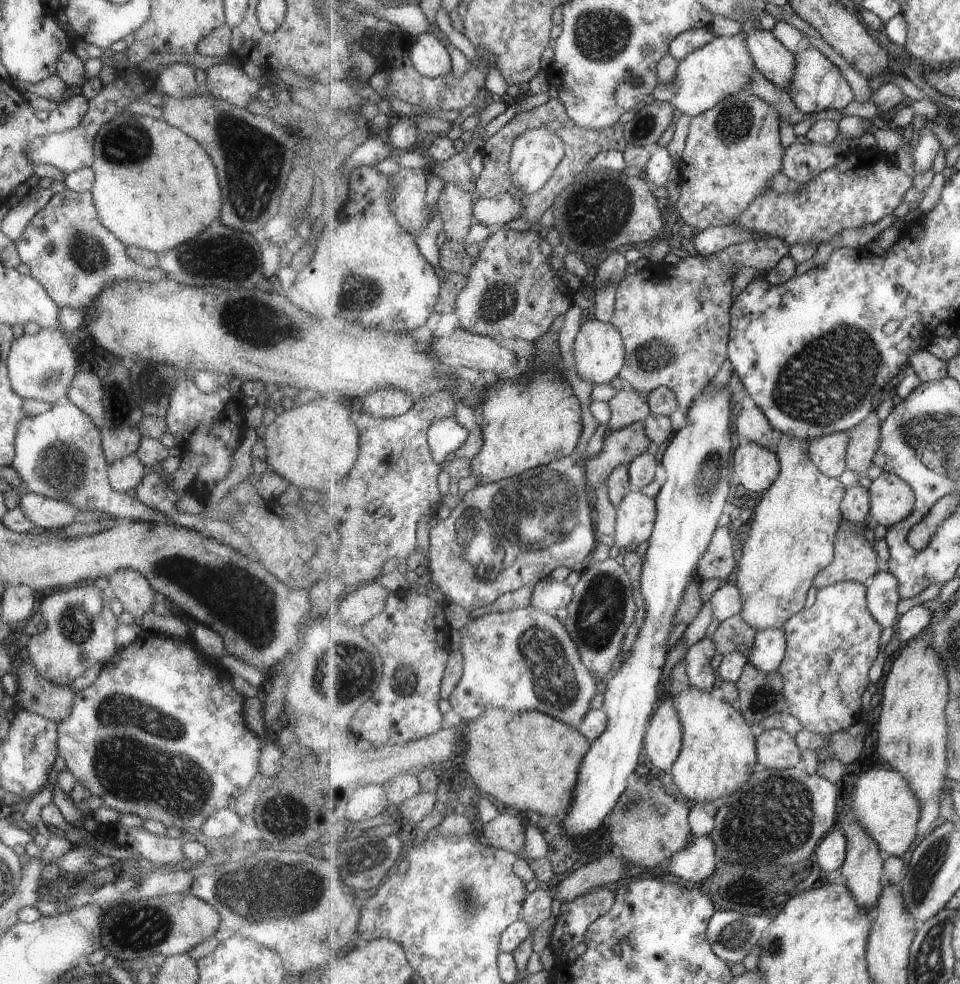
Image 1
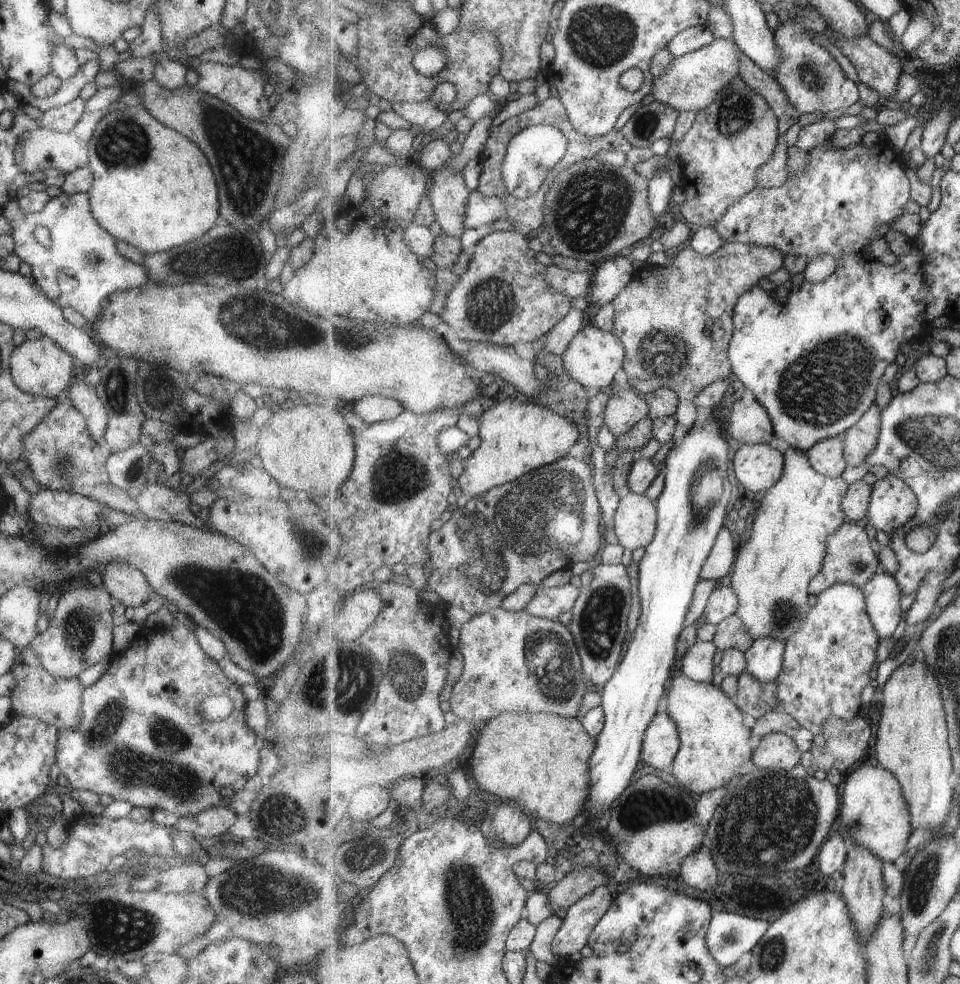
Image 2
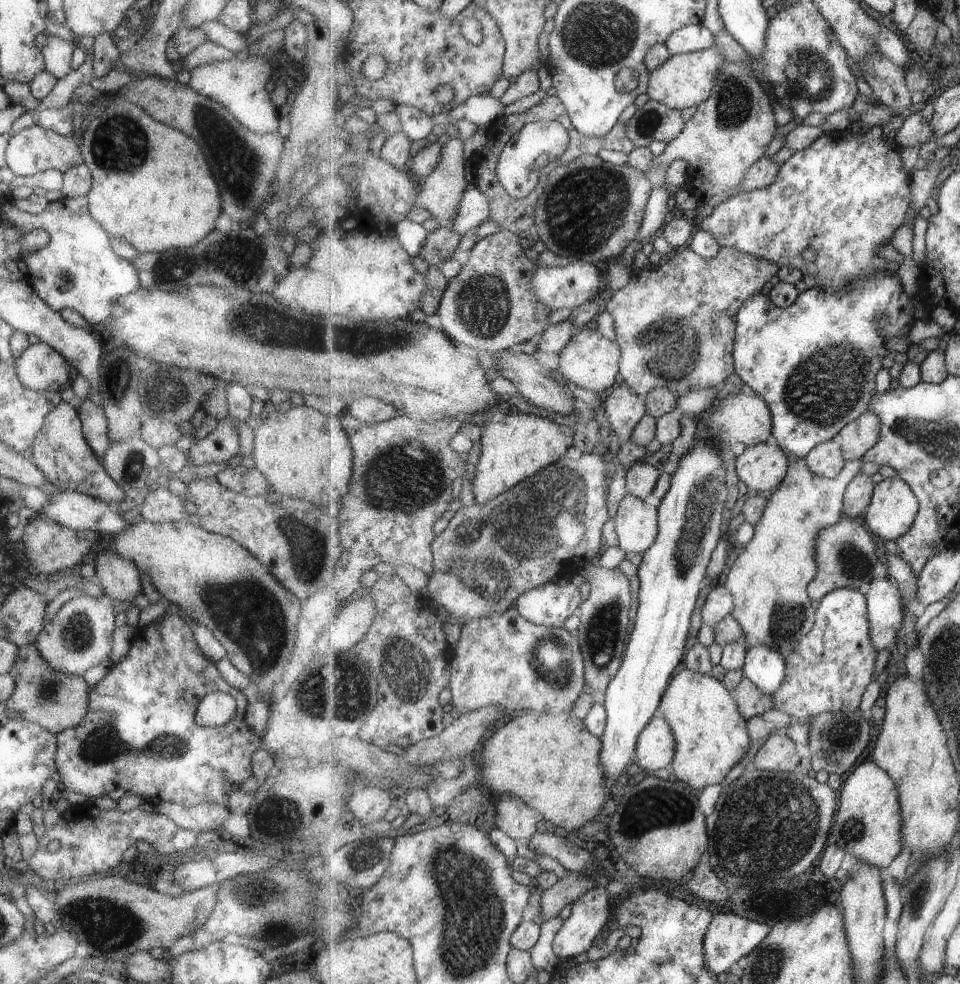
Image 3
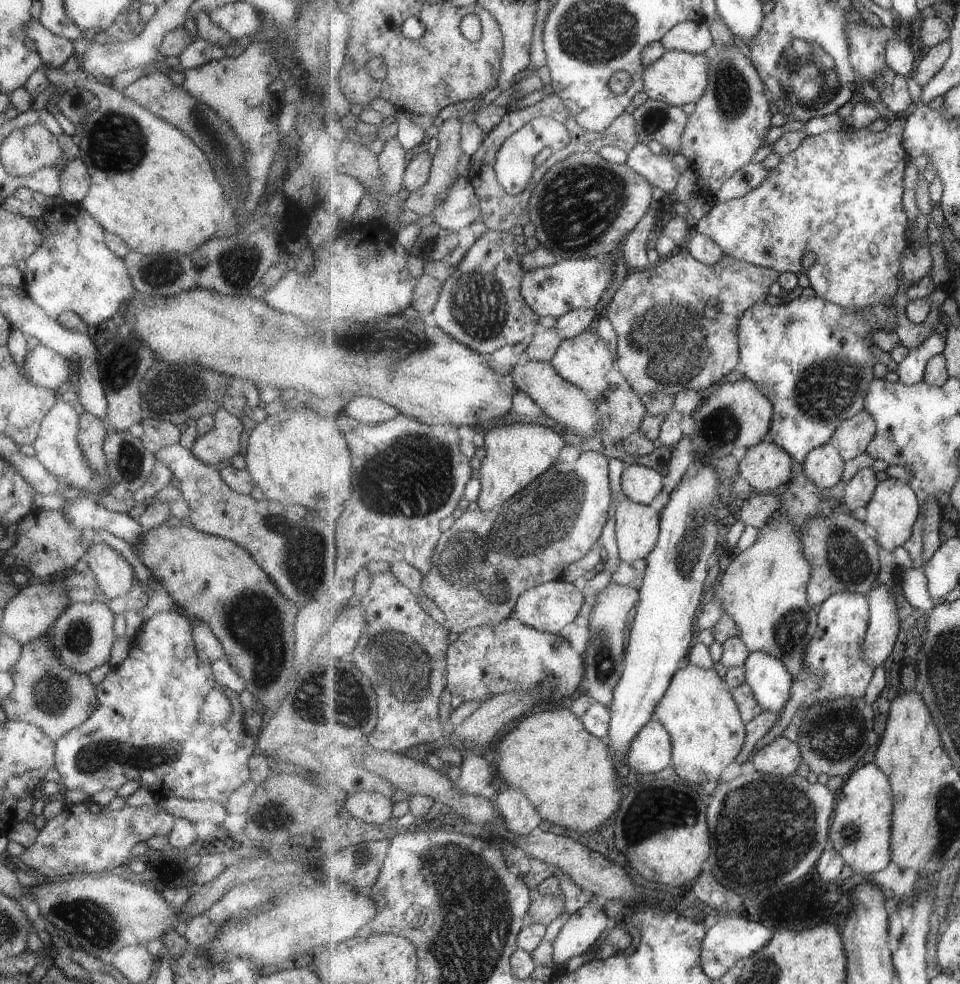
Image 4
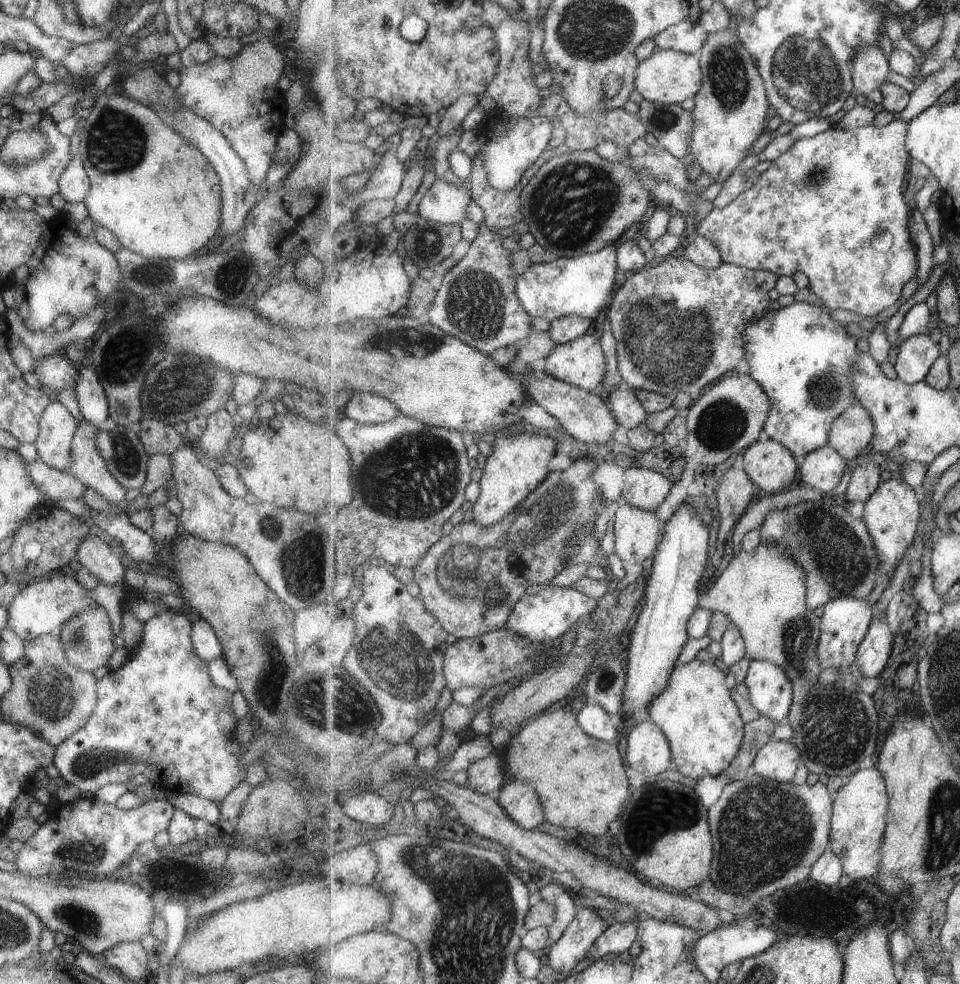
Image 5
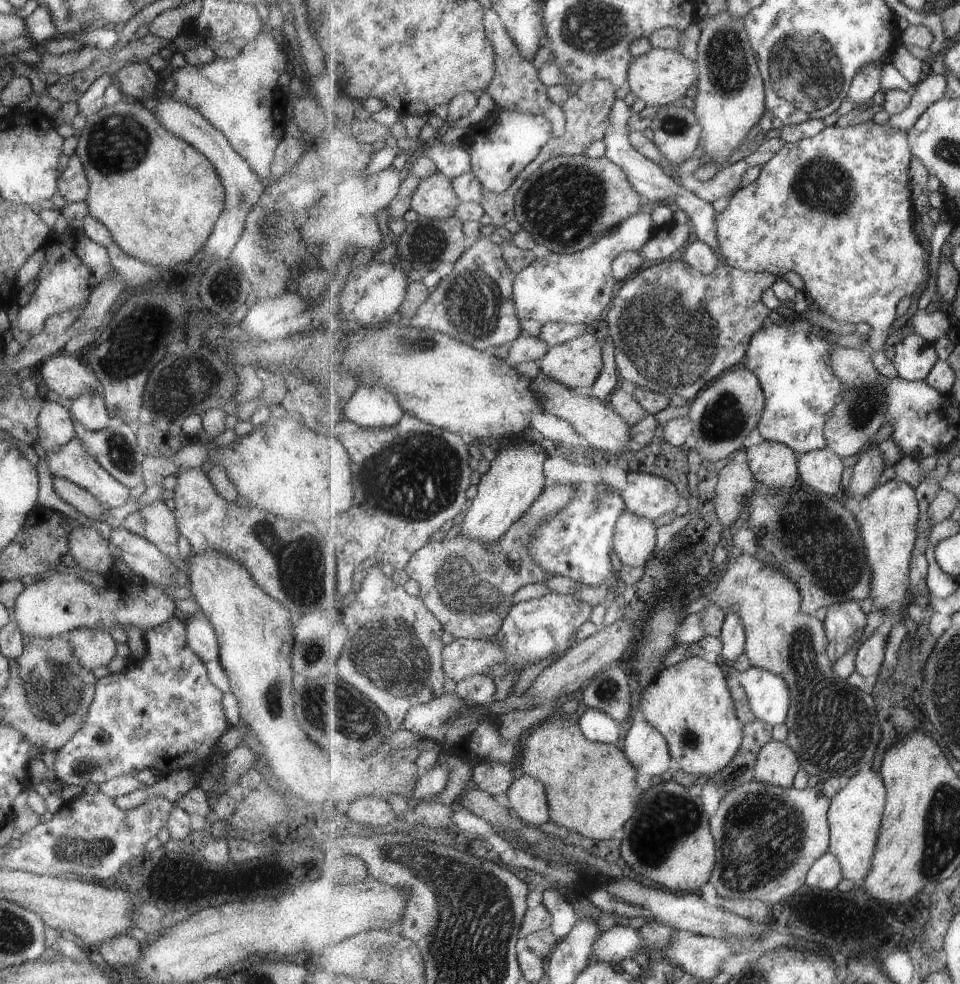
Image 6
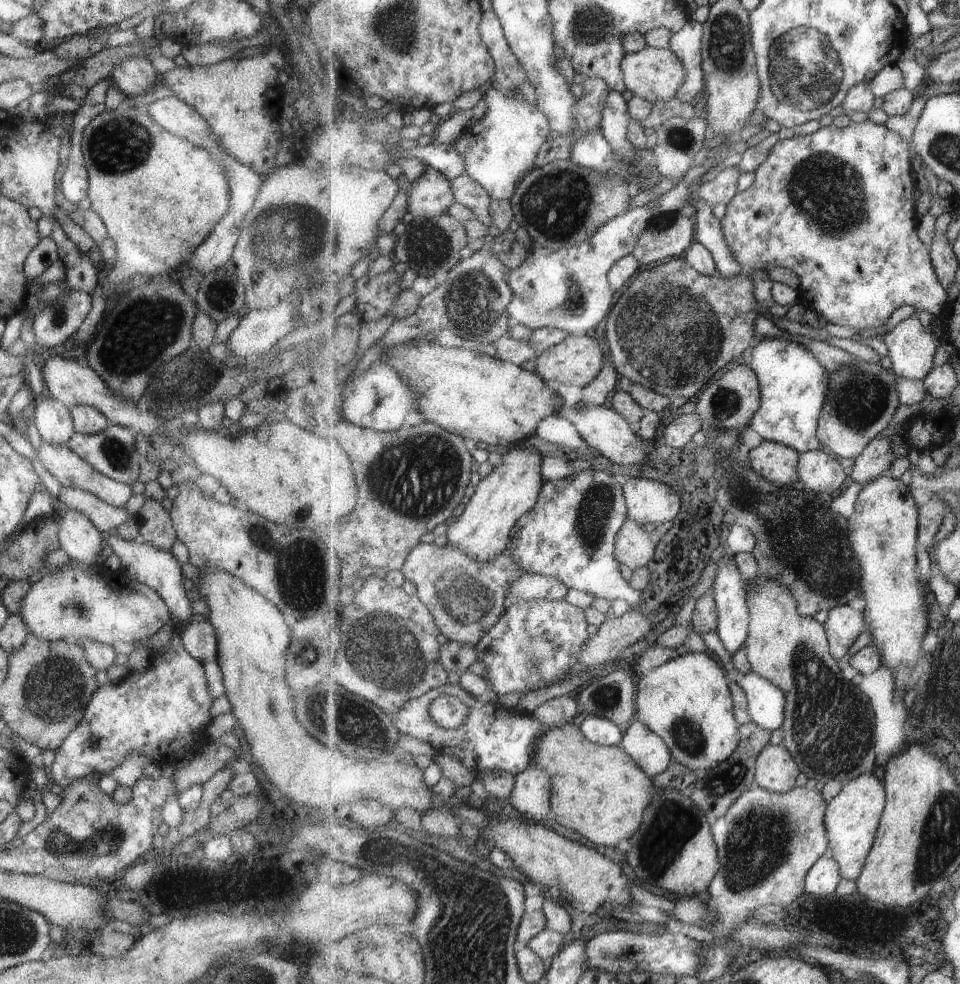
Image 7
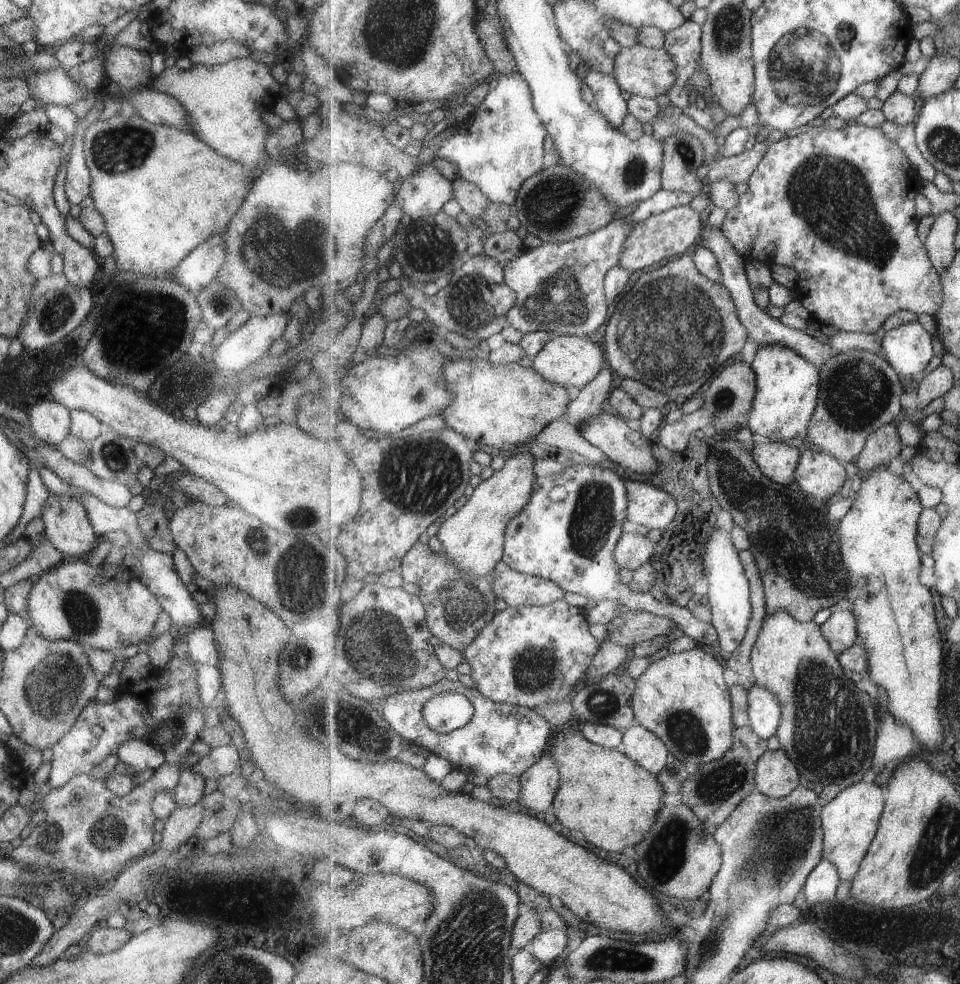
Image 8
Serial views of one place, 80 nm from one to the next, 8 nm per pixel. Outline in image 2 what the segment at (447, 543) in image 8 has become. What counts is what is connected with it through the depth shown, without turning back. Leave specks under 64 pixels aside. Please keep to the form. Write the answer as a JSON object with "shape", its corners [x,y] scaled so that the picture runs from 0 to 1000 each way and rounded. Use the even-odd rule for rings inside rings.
{"shape":[[[526,407],[526,409],[516,408],[516,410],[517,412],[506,417],[500,425],[500,453],[486,467],[482,467],[483,480],[476,488],[478,499],[489,506],[499,506],[503,502],[507,504],[507,500],[514,500],[516,496],[522,496],[524,492],[536,490],[543,487],[543,484],[591,464],[597,451],[604,448],[606,443],[603,433],[593,423],[582,421],[572,413],[559,411],[558,407]]]}

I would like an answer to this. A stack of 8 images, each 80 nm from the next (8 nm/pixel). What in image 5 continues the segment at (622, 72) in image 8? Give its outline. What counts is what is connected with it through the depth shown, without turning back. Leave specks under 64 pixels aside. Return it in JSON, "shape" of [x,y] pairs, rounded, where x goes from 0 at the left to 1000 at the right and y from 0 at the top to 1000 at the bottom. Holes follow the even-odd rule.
{"shape":[[[685,50],[673,61],[666,63],[661,73],[661,89],[670,102],[682,106],[709,107],[714,102],[725,100],[732,86],[731,66],[726,56],[718,56],[700,50]]]}

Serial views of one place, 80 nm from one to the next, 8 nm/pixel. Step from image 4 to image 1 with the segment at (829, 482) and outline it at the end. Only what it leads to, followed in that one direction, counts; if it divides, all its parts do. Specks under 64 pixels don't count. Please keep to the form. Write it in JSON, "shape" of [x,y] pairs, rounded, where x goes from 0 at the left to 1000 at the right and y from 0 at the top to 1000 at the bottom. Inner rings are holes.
{"shape":[[[885,438],[864,441],[844,447],[844,463],[861,485],[874,485],[882,475],[882,458],[885,454]]]}

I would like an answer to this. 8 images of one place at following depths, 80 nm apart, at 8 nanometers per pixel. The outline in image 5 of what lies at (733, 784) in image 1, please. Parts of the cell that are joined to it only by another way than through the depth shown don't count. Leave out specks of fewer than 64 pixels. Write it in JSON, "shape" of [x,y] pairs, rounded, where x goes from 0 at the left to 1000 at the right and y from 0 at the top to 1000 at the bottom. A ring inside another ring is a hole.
{"shape":[[[723,670],[711,676],[705,675],[699,683],[695,701],[689,703],[676,720],[680,736],[685,737],[698,753],[704,780],[726,795],[736,789],[755,786],[777,750],[777,735],[755,691],[757,687],[743,674]]]}

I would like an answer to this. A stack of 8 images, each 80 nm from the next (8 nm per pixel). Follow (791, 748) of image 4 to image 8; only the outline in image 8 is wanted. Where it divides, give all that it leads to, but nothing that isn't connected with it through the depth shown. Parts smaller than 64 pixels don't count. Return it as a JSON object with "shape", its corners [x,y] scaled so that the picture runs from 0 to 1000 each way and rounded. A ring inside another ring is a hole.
{"shape":[[[815,760],[800,764],[789,774],[788,804],[802,811],[818,811],[833,798],[834,787],[830,777]]]}

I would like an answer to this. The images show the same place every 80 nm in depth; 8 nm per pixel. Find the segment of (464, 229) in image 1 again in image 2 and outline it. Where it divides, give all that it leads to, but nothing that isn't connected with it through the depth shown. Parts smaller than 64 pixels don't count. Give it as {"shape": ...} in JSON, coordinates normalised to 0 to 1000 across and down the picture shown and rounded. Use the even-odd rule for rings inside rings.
{"shape":[[[464,171],[454,174],[445,199],[459,233],[468,240],[482,240],[486,205],[491,199],[482,177]]]}

